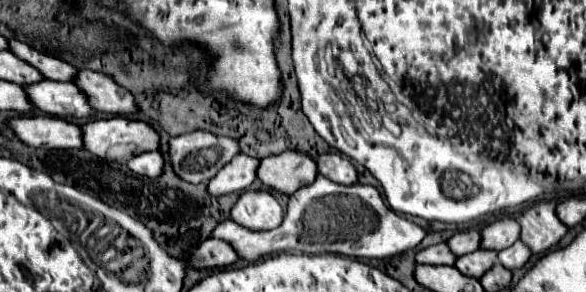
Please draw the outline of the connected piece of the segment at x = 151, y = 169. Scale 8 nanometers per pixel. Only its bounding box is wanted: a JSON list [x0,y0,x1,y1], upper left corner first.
[125,150,163,178]

